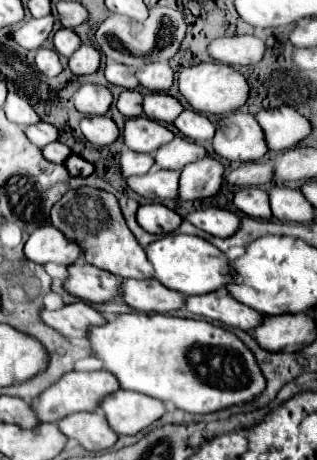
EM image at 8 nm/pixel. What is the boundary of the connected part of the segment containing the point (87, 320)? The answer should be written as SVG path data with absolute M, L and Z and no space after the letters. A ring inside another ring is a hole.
M85 302L67 304L67 306L53 310L53 312L41 310L39 316L47 326L51 326L53 330L57 330L59 334L69 336L69 338L85 338L85 332L89 326L105 322L103 316L99 312L95 312Z

